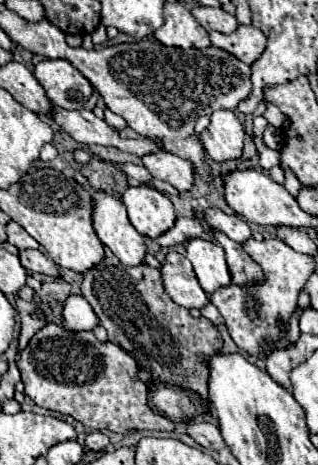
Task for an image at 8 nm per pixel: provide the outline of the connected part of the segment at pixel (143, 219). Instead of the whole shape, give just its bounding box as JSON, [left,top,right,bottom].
[121,187,175,237]

